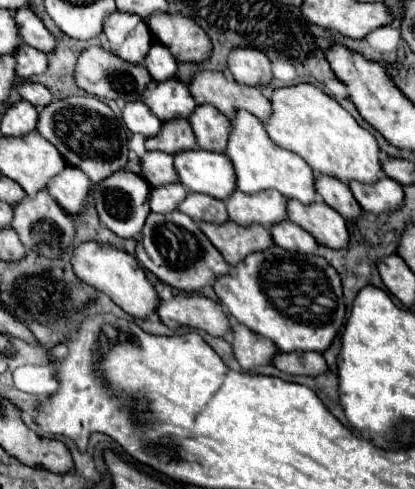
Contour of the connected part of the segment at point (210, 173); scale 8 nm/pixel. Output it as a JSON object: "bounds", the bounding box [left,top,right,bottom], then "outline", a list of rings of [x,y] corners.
{"bounds":[175,148,237,200],"outline":[[[201,148],[179,152],[175,158],[175,168],[181,184],[193,192],[227,200],[237,190],[233,164],[225,154],[207,152]]]}

